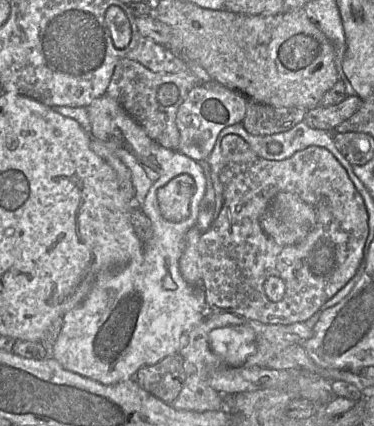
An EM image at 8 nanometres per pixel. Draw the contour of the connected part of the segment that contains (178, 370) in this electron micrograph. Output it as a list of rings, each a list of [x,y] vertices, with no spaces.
[[[179,352],[154,365],[141,367],[135,375],[142,389],[169,405],[178,397],[185,379],[184,360]]]

